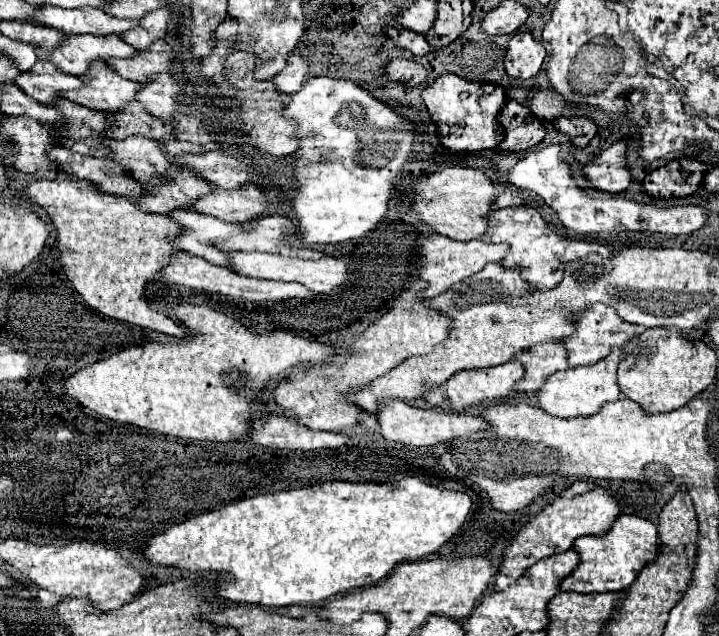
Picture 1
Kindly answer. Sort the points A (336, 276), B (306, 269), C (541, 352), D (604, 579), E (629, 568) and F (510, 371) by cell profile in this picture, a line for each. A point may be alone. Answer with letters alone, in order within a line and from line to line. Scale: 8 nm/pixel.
A B
C
D E
F

